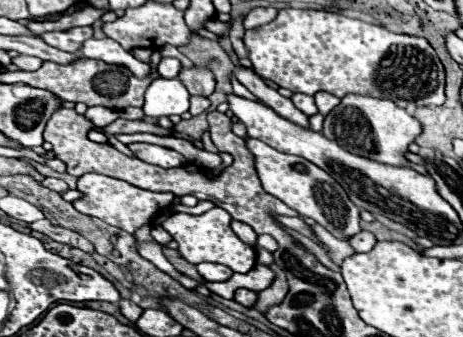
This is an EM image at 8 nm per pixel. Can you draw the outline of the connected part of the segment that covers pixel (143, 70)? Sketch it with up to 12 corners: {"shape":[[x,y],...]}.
{"shape":[[109,37],[91,38],[81,54],[129,68],[137,78],[147,78],[151,66],[123,50]]}

